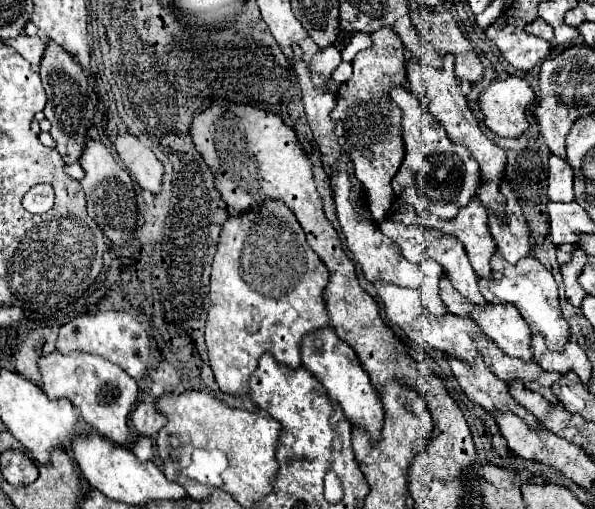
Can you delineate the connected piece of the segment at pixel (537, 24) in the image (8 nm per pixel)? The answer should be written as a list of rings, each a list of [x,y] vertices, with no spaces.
[[[537,17],[535,21],[531,21],[531,23],[525,27],[525,31],[527,31],[529,35],[537,35],[537,37],[543,37],[543,39],[547,39],[547,41],[553,41],[553,29],[551,29],[551,25],[547,25],[541,17]]]

